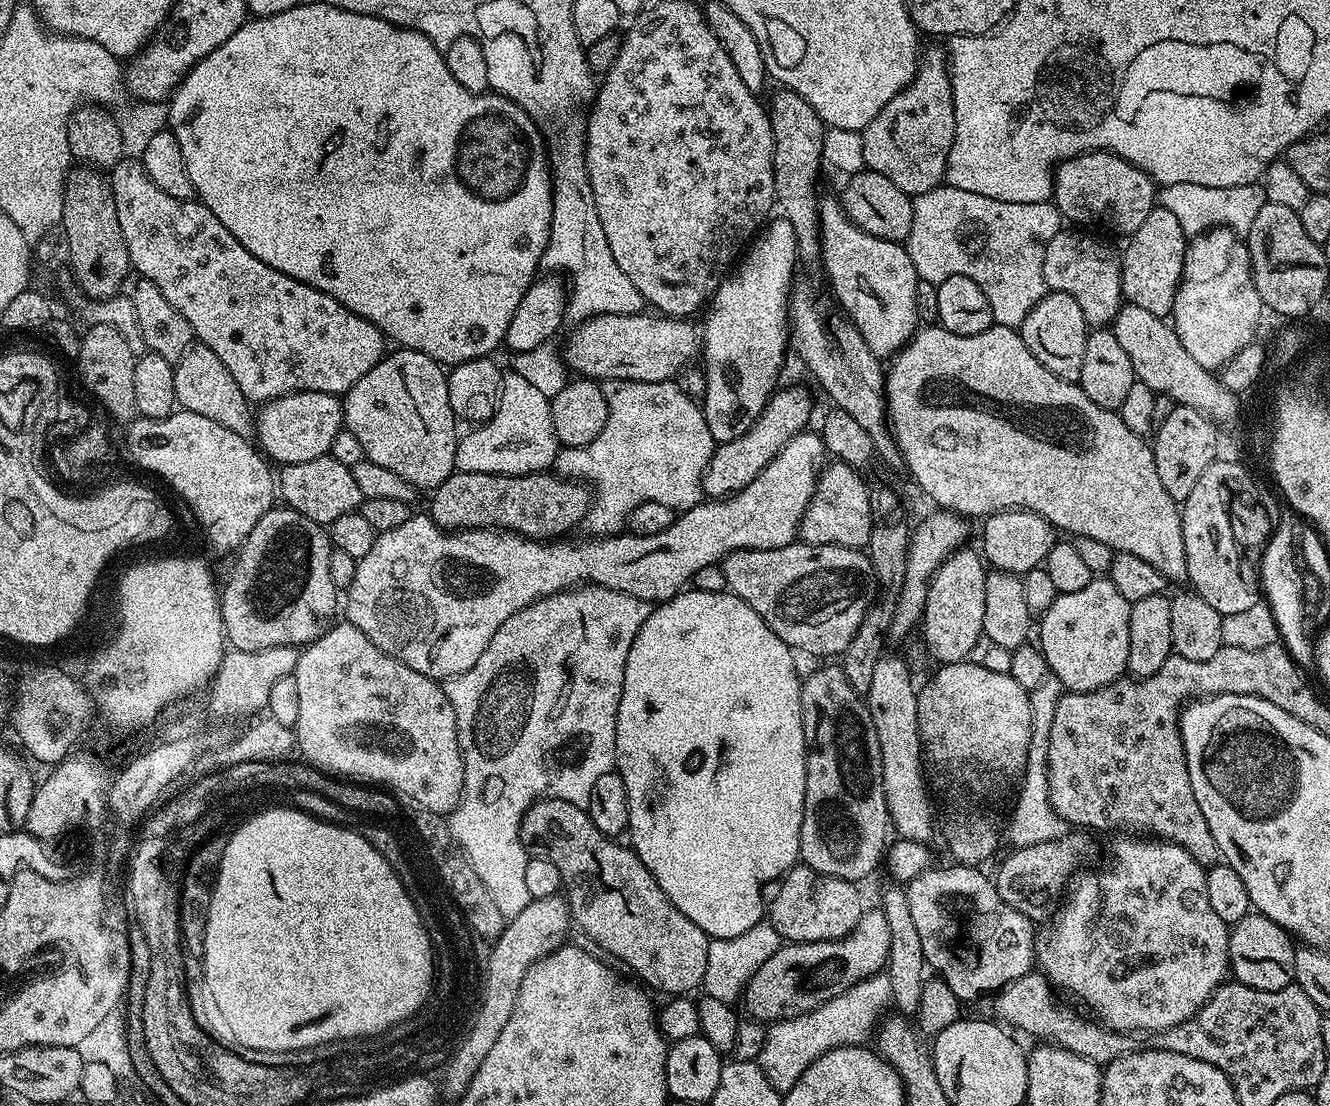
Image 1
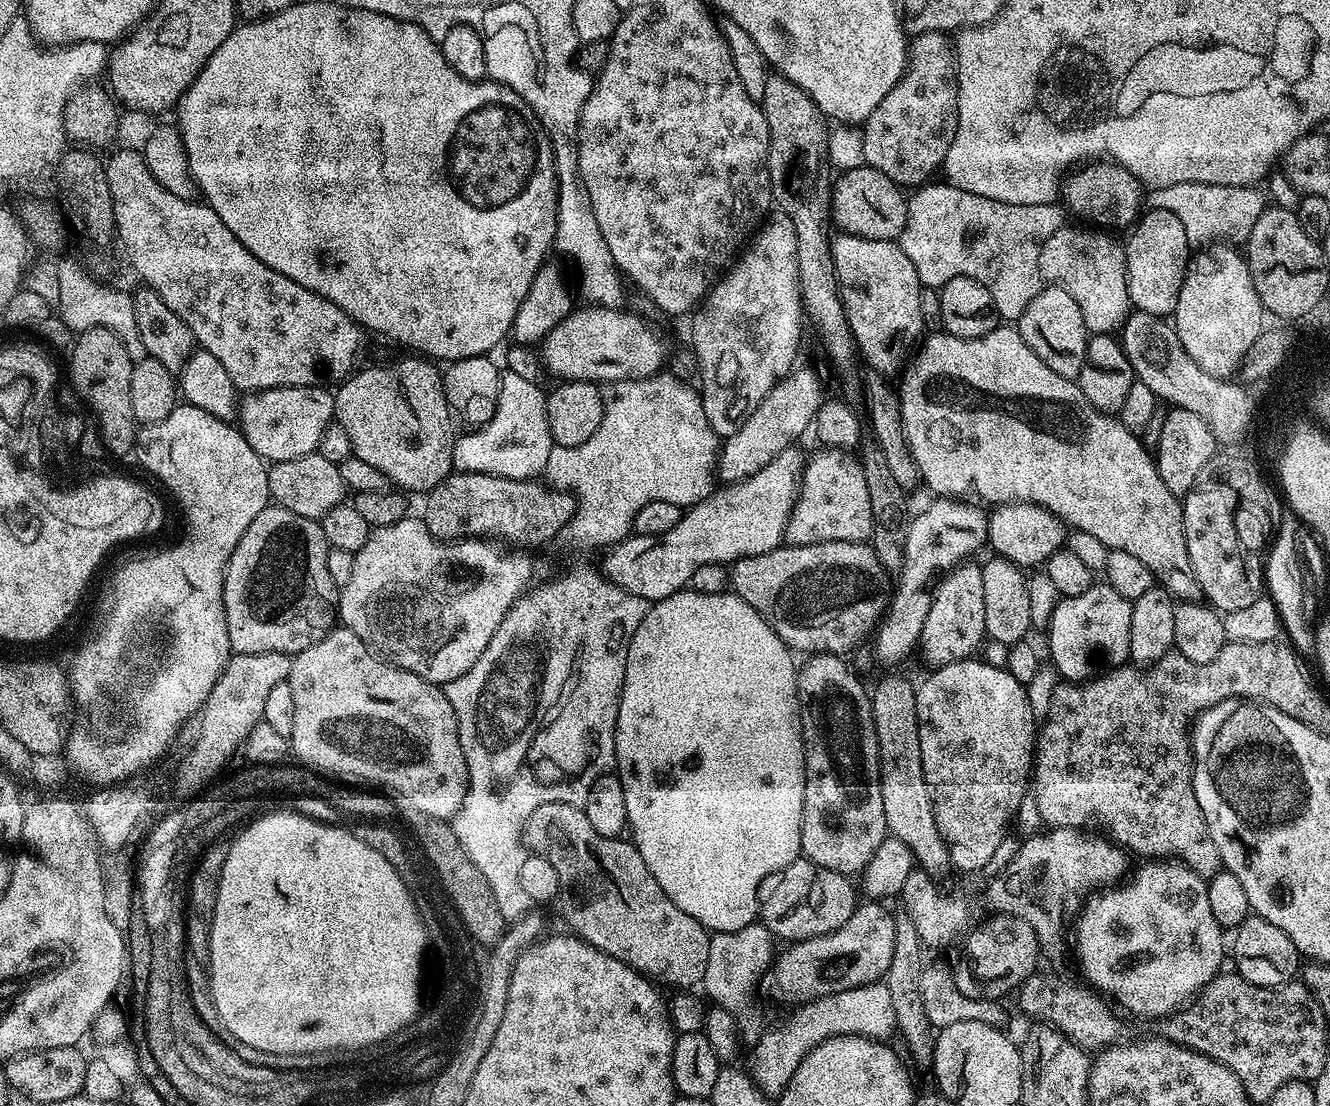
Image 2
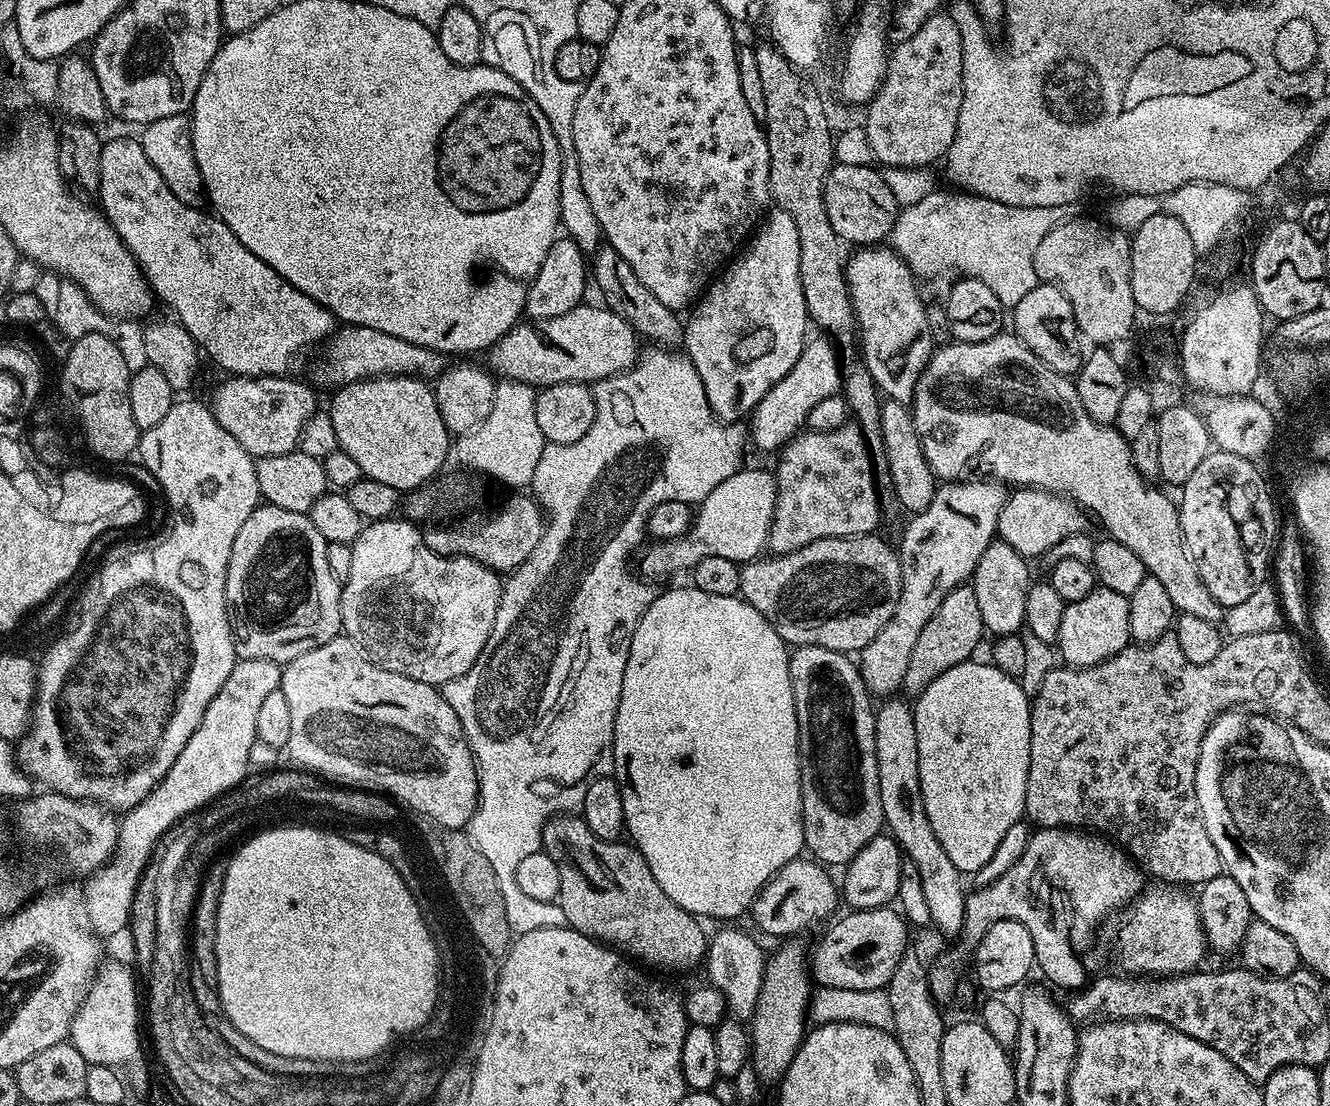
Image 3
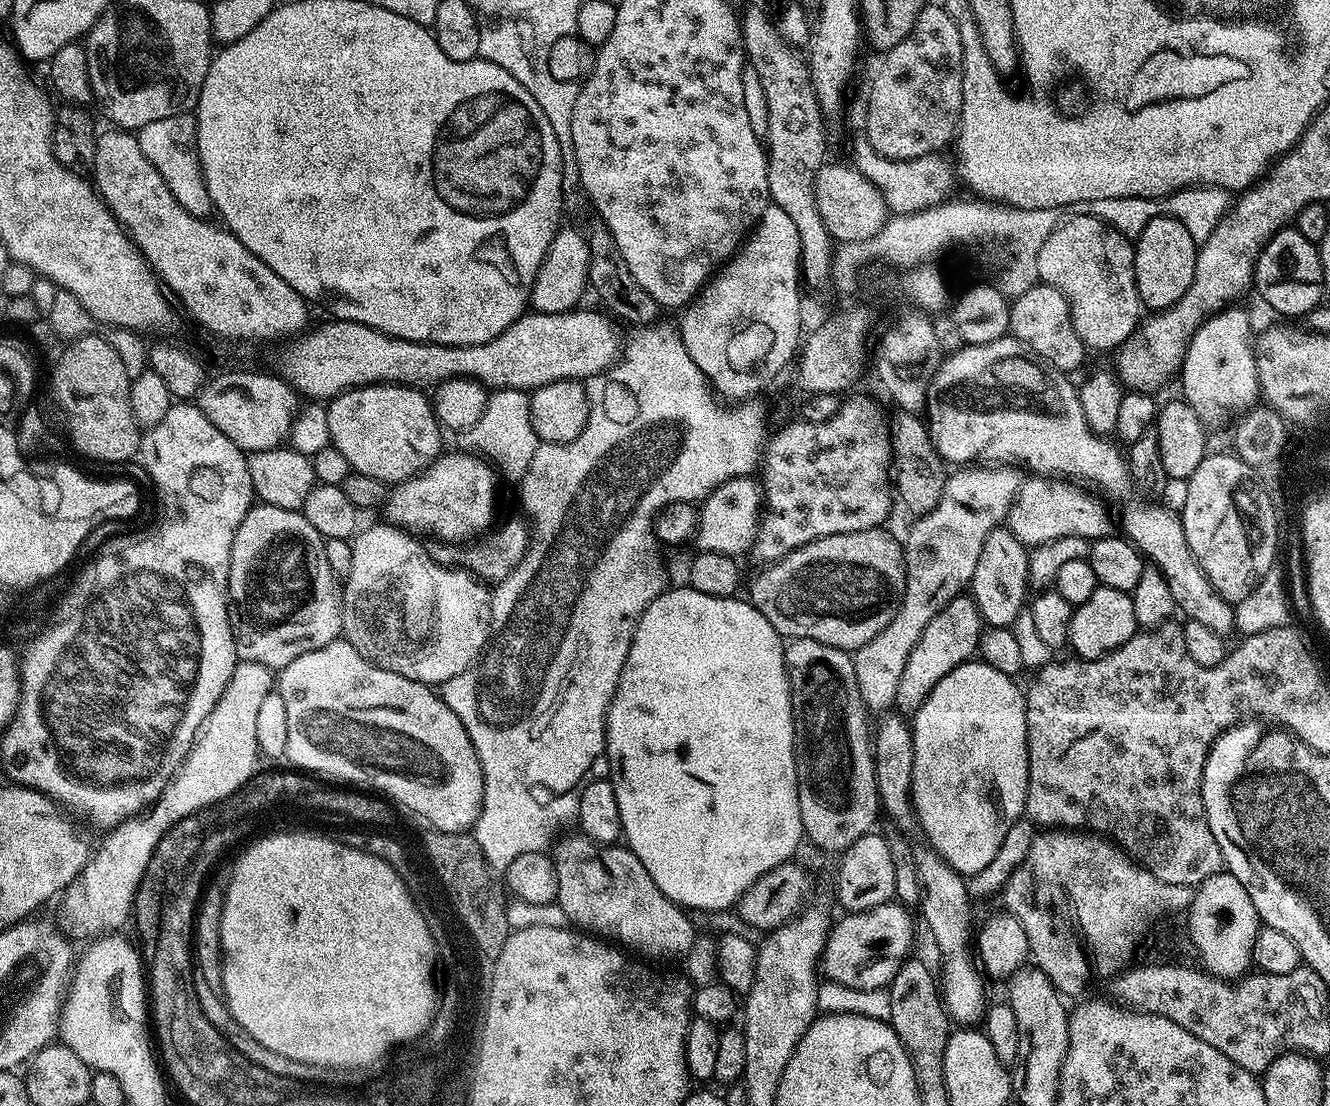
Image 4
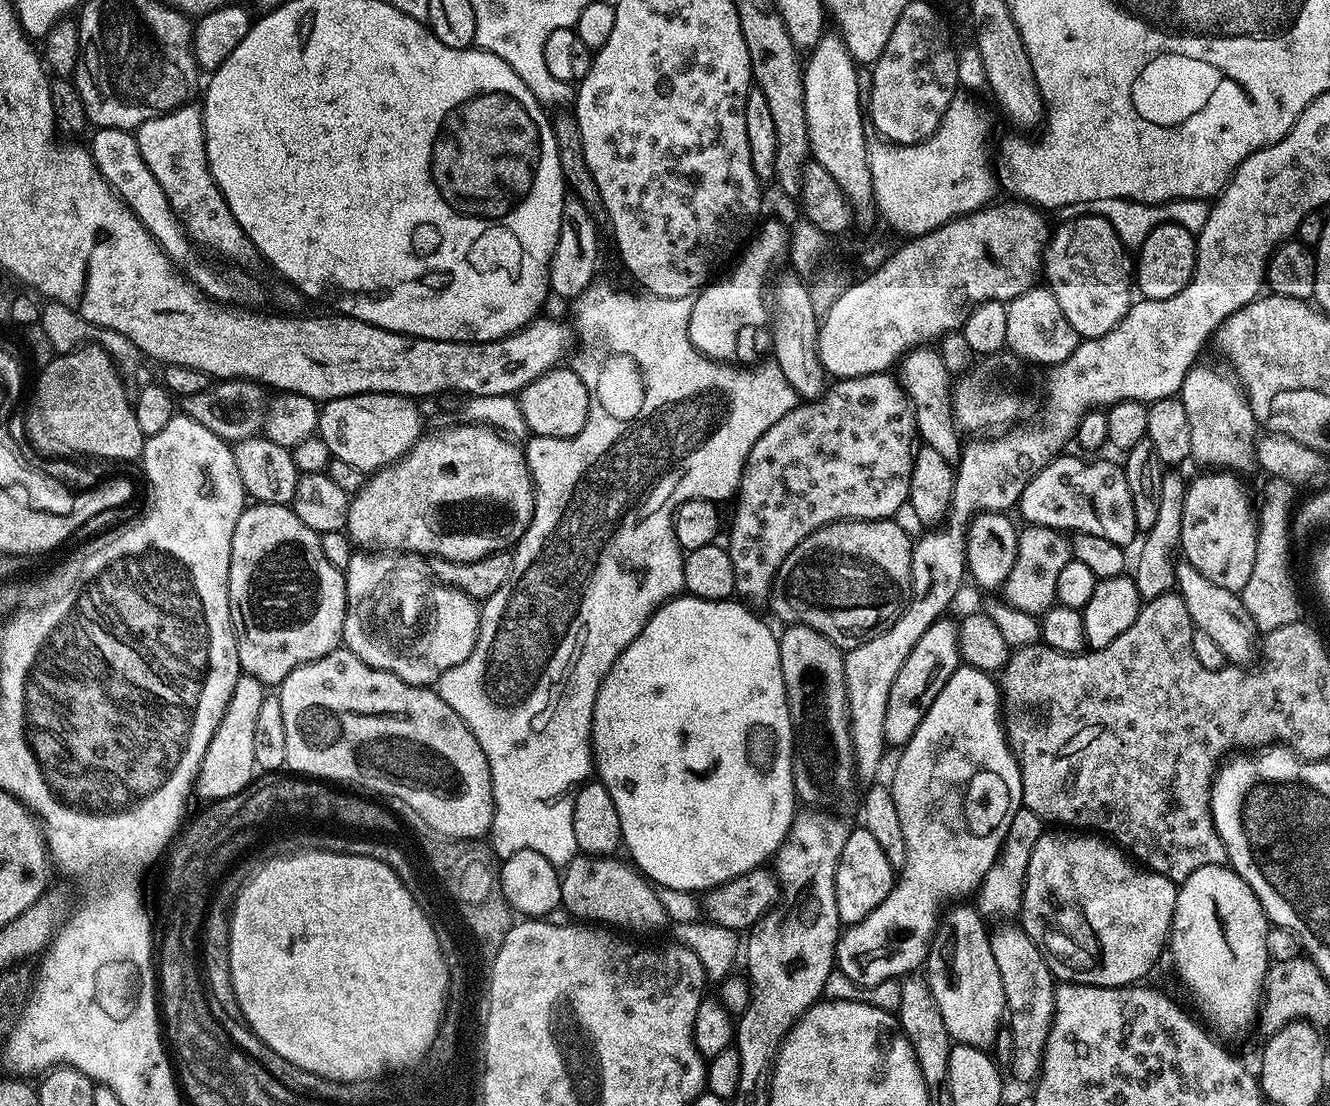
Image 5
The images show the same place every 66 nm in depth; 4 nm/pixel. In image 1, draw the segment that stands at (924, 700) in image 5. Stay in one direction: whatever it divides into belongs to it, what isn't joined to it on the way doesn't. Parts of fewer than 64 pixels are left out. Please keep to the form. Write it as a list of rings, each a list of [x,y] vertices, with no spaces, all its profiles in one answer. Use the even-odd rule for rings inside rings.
[[[965,546],[951,552],[928,583],[922,617],[924,644],[941,665],[967,661],[975,643],[984,635],[987,577],[981,553],[977,549],[975,552],[972,546]]]

